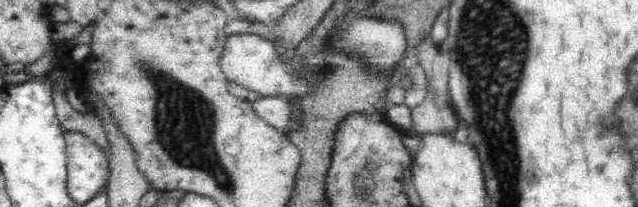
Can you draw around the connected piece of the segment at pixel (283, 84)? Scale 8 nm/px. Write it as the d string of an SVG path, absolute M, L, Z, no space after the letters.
M256 34L227 35L222 49L220 66L228 82L236 83L241 89L256 91L263 97L304 97L309 91L304 76L292 76L289 63L283 63L270 40Z

